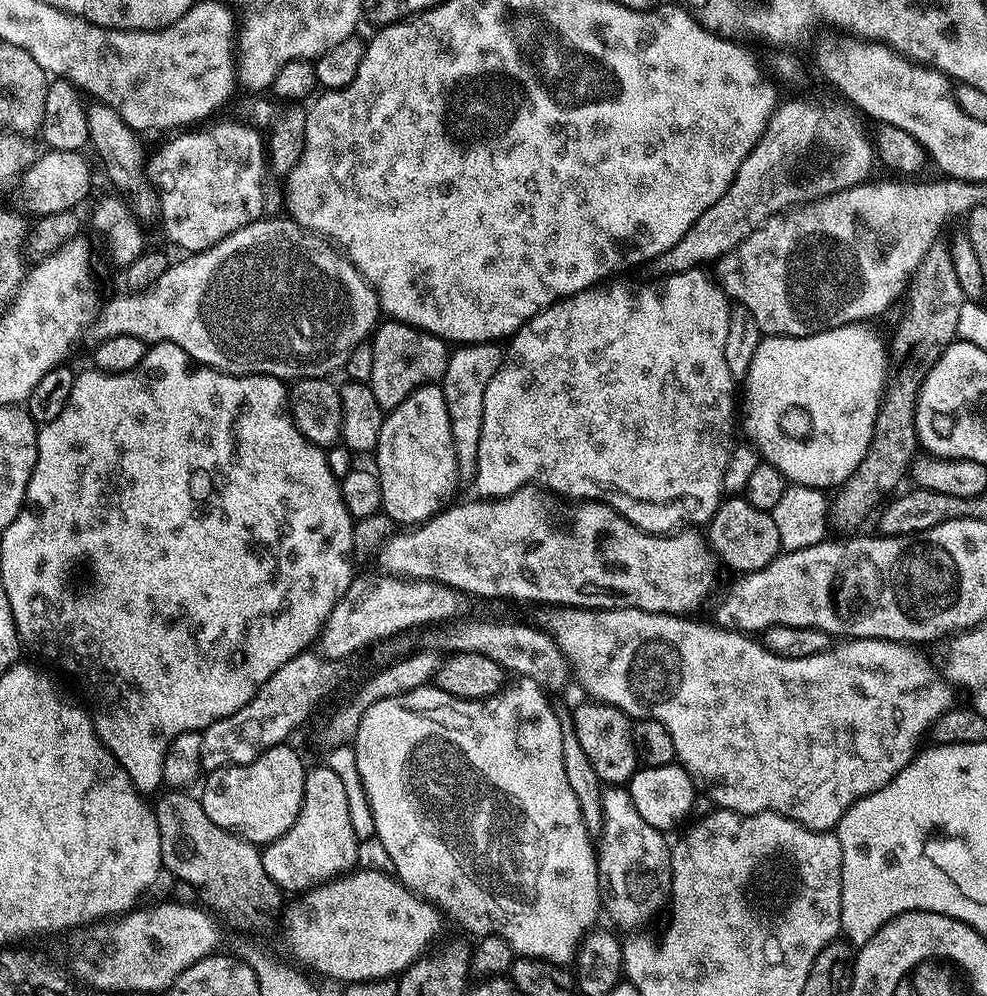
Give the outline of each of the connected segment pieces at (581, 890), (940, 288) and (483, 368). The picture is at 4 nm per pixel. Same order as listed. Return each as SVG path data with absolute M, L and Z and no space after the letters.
M520 678L514 683L516 684L512 685L511 683L508 687L505 687L503 692L490 697L488 700L459 700L450 694L446 694L441 688L425 686L374 702L360 715L360 723L354 729L354 735L356 735L354 747L356 749L356 761L358 762L358 774L360 775L362 786L368 795L370 810L374 814L375 837L381 839L383 845L386 846L387 853L390 854L390 859L393 863L393 873L400 883L411 888L416 895L423 896L428 903L435 904L441 913L444 913L447 917L448 915L453 916L466 931L473 932L473 937L501 936L506 938L506 942L510 942L510 946L514 949L517 956L533 956L534 958L549 960L555 964L567 965L575 957L576 947L580 943L581 937L597 923L596 915L599 914L600 916L602 912L602 881L597 864L598 852L594 847L593 837L588 835L586 826L582 822L582 812L578 810L578 798L574 798L574 790L570 790L570 782L566 778L566 766L562 766L562 726L560 725L560 716L558 712L552 709L552 704L548 701L551 699L546 695L544 689L538 686L538 682Z
M937 242L930 246L930 250L922 258L922 262L917 266L912 274L911 280L908 281L906 289L906 301L908 305L904 308L904 317L896 324L896 333L890 336L890 344L893 349L900 352L908 352L908 357L900 364L900 369L895 369L894 375L889 379L885 390L884 400L880 403L878 418L874 422L874 438L870 442L870 451L866 458L850 474L850 478L844 484L841 484L835 493L835 498L831 501L830 512L833 517L836 516L864 516L872 511L876 503L880 500L883 492L895 493L896 487L900 484L900 479L907 477L910 472L910 465L913 456L918 452L918 441L916 439L916 407L918 406L918 394L922 382L926 382L926 374L942 358L942 354L948 349L952 341L957 339L956 331L958 330L958 313L966 303L966 297L962 286L958 286L958 278L954 274L954 264L950 262L947 243Z
M497 343L467 344L455 347L449 355L446 374L440 381L447 413L456 416L456 432L451 436L456 443L456 460L464 460L464 474L472 472L468 460L477 462L478 442L481 440L482 410L486 386L503 363L504 352Z

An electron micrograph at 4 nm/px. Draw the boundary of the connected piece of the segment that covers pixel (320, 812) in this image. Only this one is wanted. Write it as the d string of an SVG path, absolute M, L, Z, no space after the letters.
M327 766L309 767L304 774L304 801L298 810L298 818L294 826L290 826L290 830L282 834L282 838L278 838L273 844L263 845L262 866L266 874L270 874L270 878L285 893L303 894L325 880L355 869L357 843L354 826L350 826L350 805L346 802L346 790L338 779L338 774L334 774L334 770Z

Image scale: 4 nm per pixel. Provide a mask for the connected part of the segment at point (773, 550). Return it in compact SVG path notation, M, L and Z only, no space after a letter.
M740 494L725 499L712 515L706 528L706 544L714 553L715 559L719 563L721 560L726 567L733 568L736 574L762 570L782 551L772 513L758 510L758 506L754 506Z

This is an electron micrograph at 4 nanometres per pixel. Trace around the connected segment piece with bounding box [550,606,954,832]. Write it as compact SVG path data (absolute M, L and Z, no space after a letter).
M560 606L555 609L550 624L550 635L569 660L571 669L580 678L580 684L589 692L593 701L609 704L622 710L633 721L653 720L662 722L674 741L676 760L692 776L697 785L713 800L716 808L728 808L731 812L744 812L747 816L755 812L776 812L790 818L815 832L831 832L862 797L877 792L886 782L890 782L912 761L914 753L921 747L920 739L929 735L933 722L943 712L953 707L952 691L931 668L917 656L917 649L895 640L845 639L822 654L810 658L786 658L778 656L764 647L759 639L742 632L730 632L719 626L698 624L683 615L670 616L667 612L647 612L641 608L570 608Z

